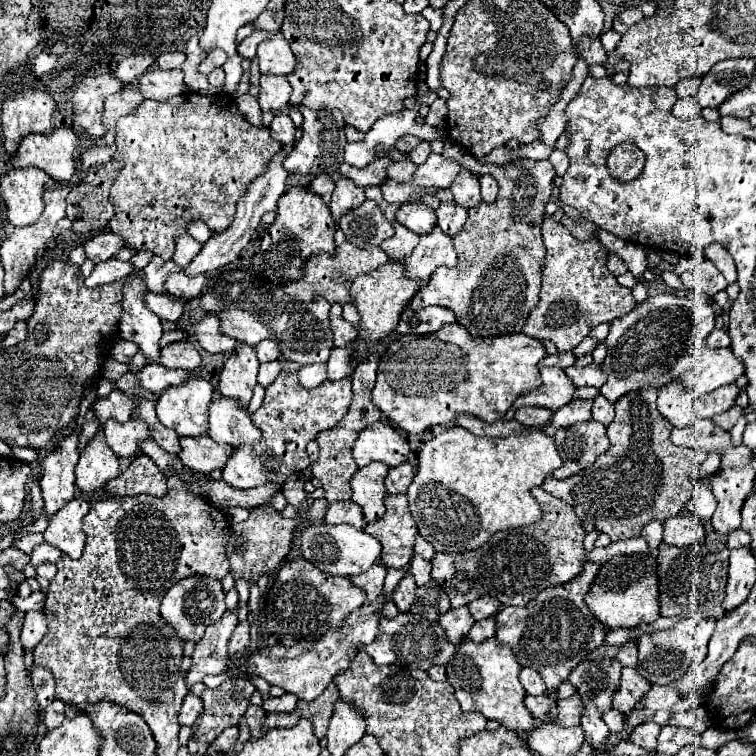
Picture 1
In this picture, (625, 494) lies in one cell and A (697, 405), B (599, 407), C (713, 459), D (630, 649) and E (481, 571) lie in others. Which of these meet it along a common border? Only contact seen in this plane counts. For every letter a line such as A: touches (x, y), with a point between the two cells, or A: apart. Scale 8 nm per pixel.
A: touches (660, 411)
B: touches (613, 416)
C: touches (701, 466)
D: apart
E: touches (563, 501)

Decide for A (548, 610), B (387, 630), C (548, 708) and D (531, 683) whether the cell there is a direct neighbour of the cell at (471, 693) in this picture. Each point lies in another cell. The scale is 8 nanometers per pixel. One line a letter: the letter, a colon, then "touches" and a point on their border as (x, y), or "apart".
A: touches (511, 651)
B: touches (452, 657)
C: touches (529, 710)
D: touches (521, 682)

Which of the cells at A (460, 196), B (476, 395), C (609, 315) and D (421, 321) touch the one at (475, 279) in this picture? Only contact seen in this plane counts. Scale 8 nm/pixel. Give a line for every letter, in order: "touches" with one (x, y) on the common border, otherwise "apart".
A: touches (475, 207)
B: touches (485, 336)
C: touches (541, 271)
D: touches (437, 305)

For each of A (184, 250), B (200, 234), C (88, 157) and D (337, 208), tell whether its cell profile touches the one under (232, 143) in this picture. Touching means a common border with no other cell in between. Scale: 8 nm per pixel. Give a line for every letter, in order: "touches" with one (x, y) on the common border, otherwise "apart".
A: touches (175, 243)
B: touches (200, 222)
C: touches (115, 150)
D: apart

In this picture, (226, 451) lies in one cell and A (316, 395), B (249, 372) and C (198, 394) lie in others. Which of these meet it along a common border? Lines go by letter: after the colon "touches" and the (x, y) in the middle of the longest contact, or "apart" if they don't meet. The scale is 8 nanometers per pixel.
A: touches (229, 459)
B: apart
C: touches (193, 436)

